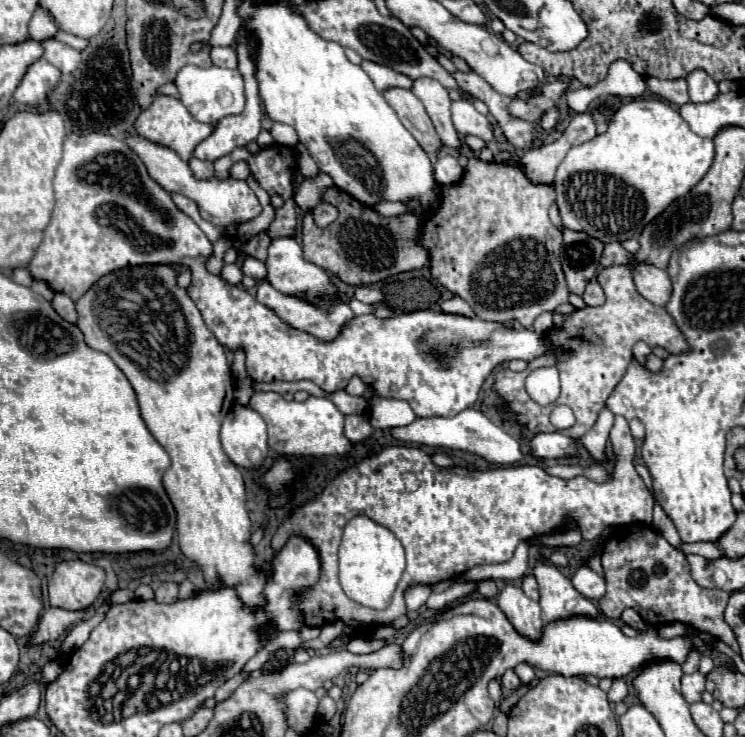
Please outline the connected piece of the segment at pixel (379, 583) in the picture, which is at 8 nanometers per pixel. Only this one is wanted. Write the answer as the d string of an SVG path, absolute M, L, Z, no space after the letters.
M356 516L346 524L340 544L340 586L348 598L362 602L362 606L368 608L386 608L404 566L404 548L388 528L364 516Z

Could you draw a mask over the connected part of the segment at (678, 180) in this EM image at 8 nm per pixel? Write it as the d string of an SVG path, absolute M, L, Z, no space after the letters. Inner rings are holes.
M630 100L620 106L608 126L608 130L590 142L574 146L562 164L558 166L558 178L554 178L554 190L558 196L558 208L562 212L562 224L570 230L586 232L608 242L622 242L638 238L642 228L656 218L668 204L690 192L714 162L714 142L694 134L680 116L680 112L662 100Z

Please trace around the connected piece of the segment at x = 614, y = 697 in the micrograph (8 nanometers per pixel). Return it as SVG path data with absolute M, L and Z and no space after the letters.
M614 680L612 688L610 688L610 692L608 692L610 702L620 702L620 700L624 700L626 694L628 694L628 684L626 684L624 680Z

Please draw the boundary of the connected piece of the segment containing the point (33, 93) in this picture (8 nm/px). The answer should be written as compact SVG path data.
M44 58L28 66L20 86L14 90L14 100L26 106L38 106L46 102L48 92L60 82L60 70L48 64Z

